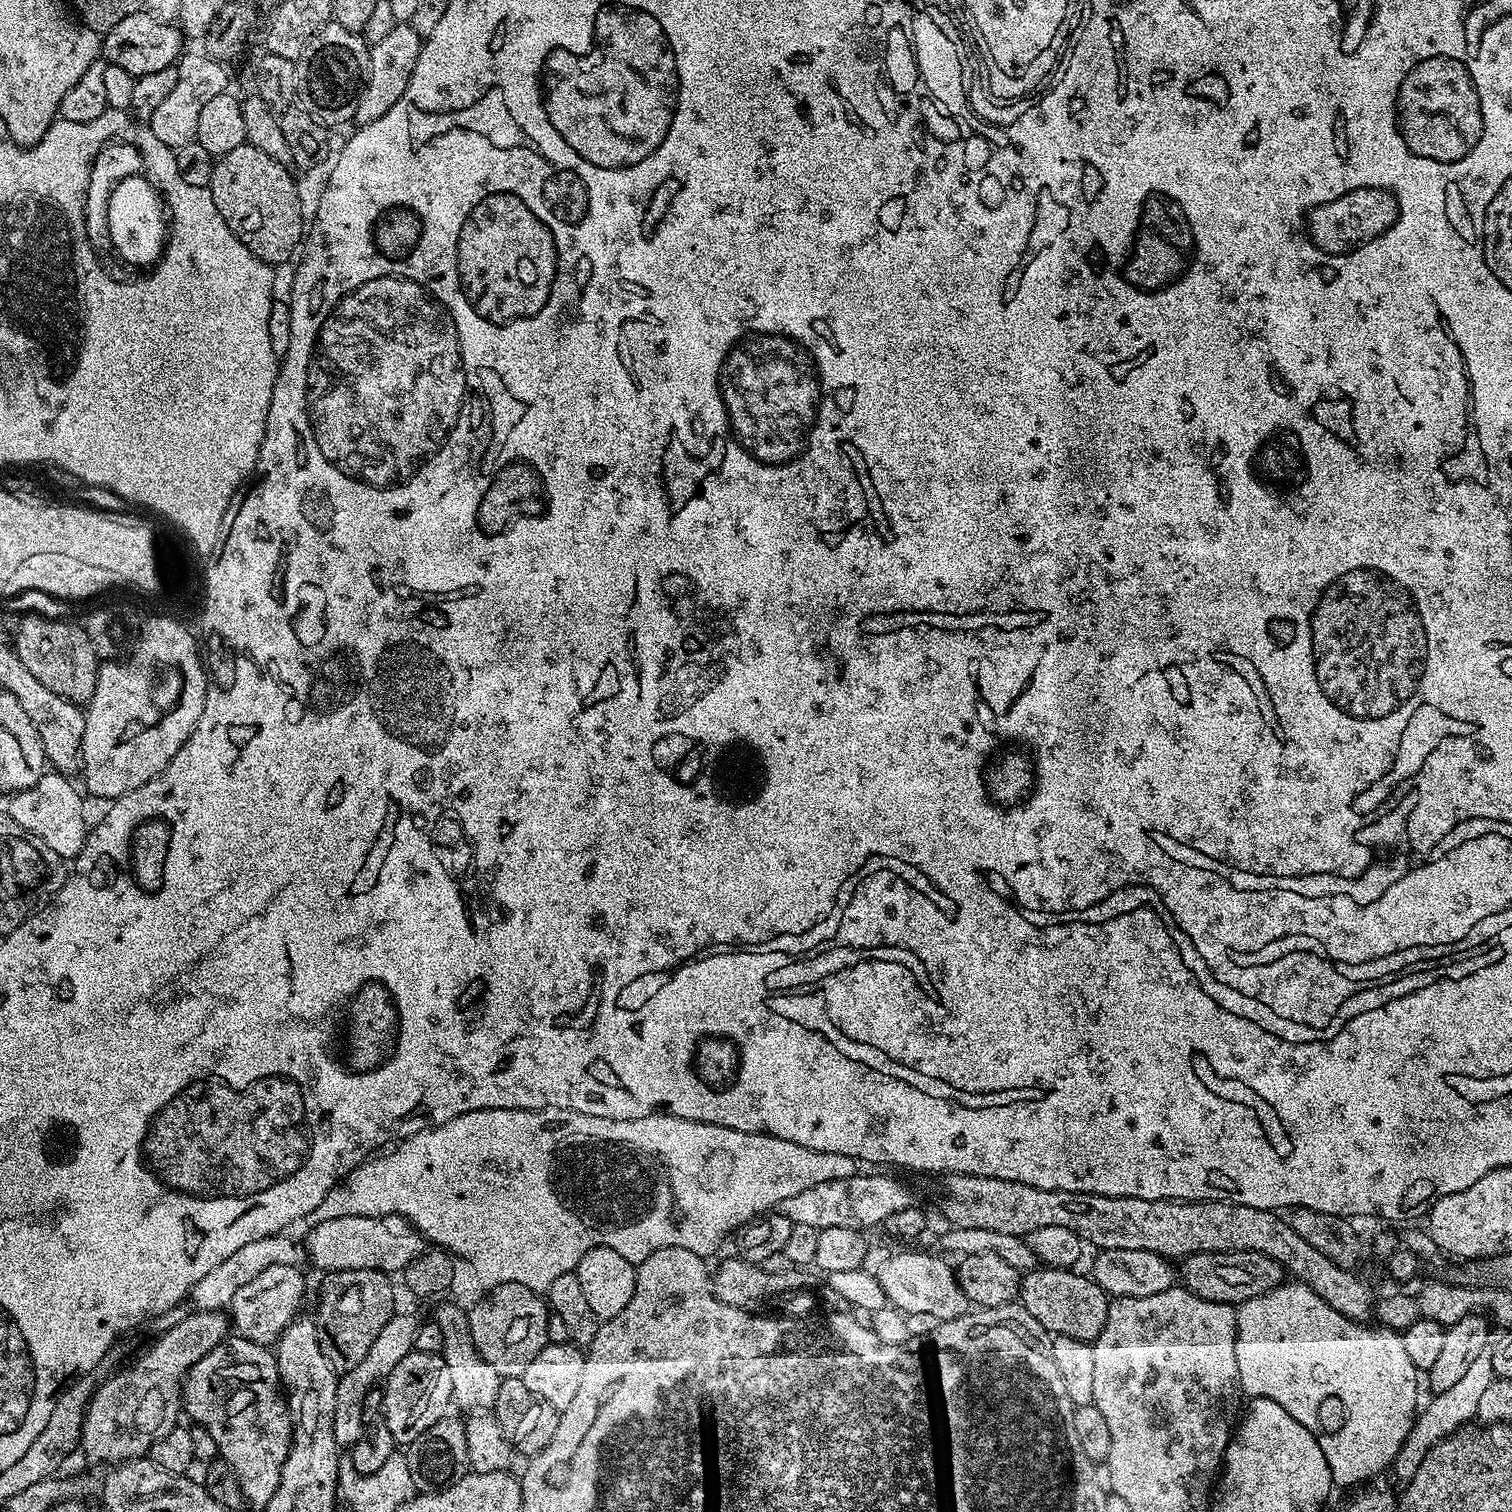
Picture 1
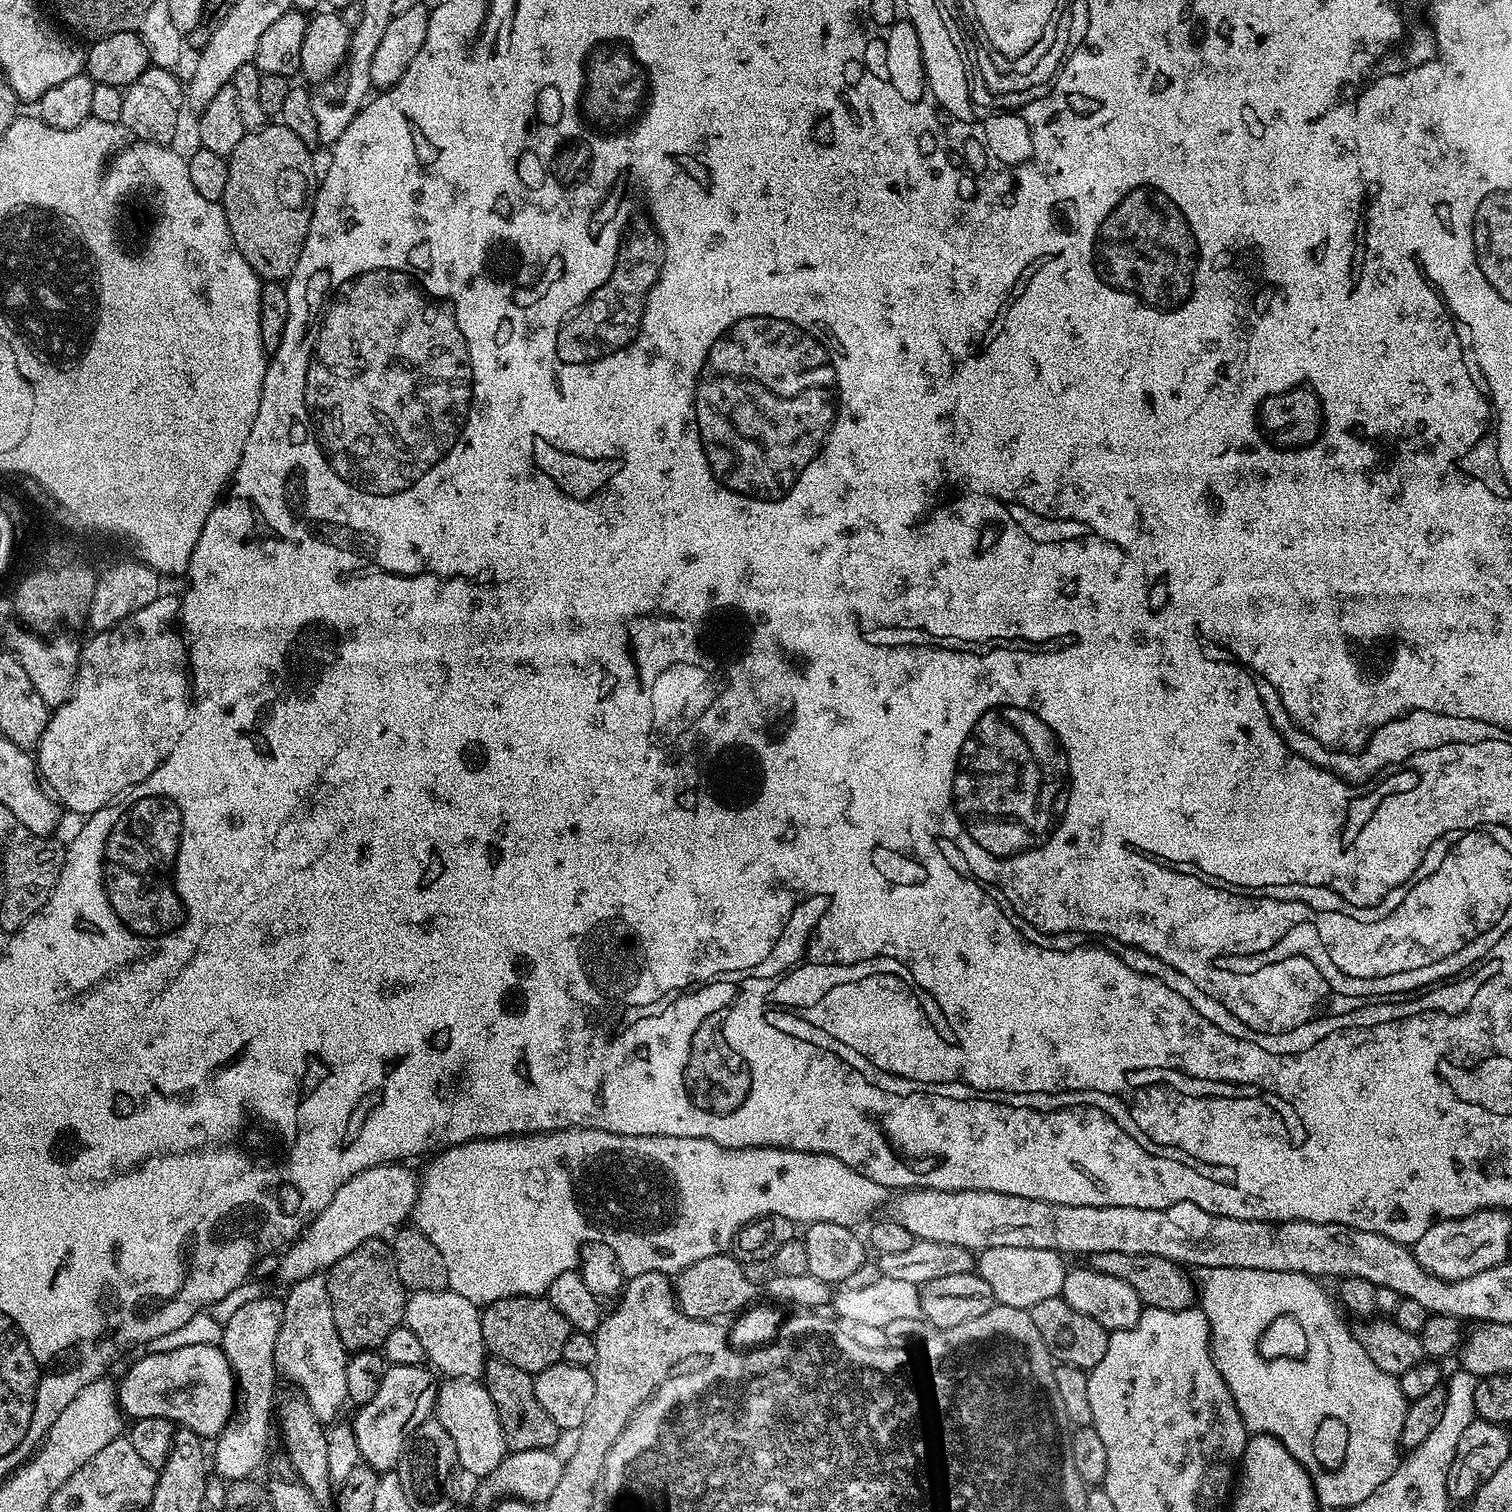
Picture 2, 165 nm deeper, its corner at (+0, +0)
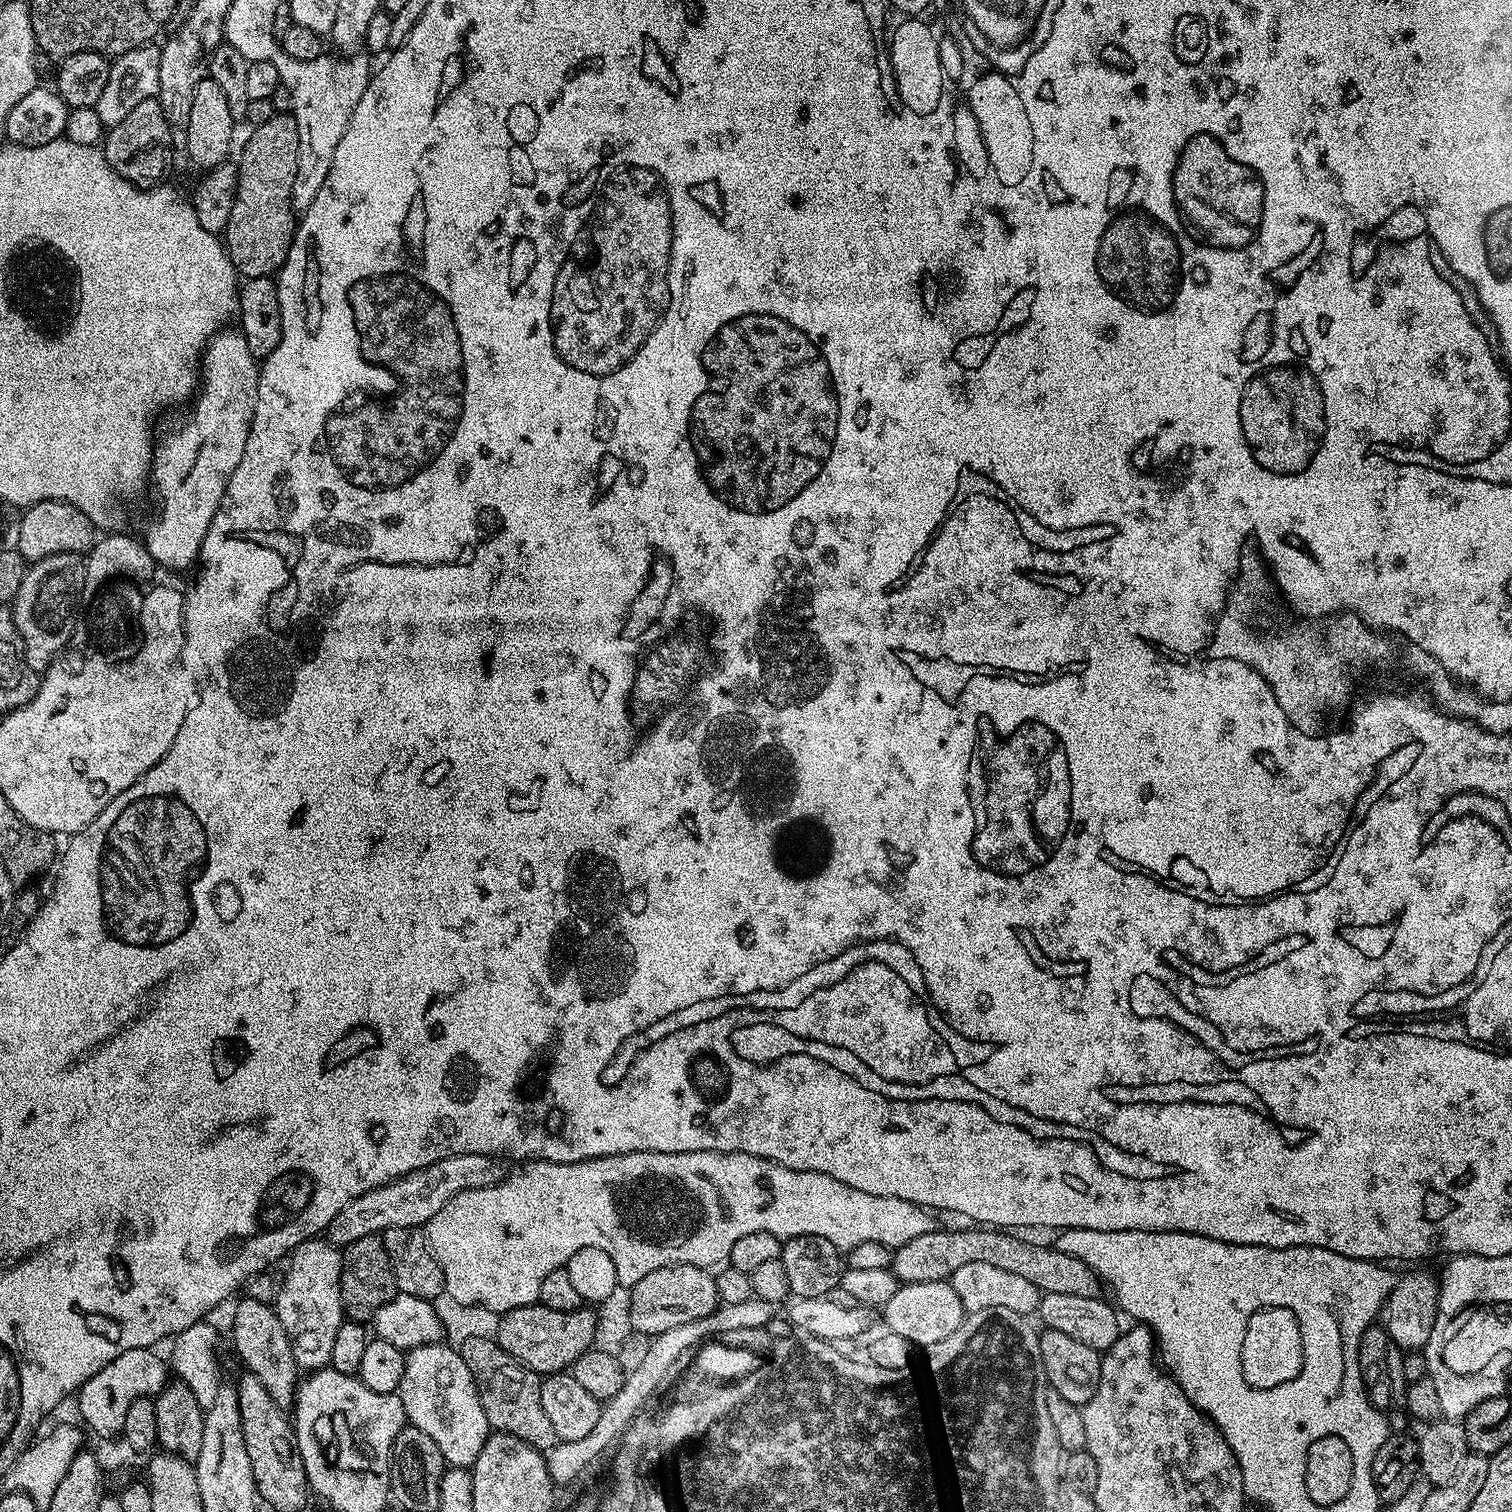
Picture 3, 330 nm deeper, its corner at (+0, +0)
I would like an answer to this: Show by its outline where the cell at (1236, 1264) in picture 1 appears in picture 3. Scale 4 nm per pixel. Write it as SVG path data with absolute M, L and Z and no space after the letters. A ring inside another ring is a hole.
M964 1226L953 1232L927 1232L918 1234L918 1238L910 1238L901 1248L892 1253L890 1271L895 1274L897 1281L906 1284L918 1282L951 1281L952 1275L963 1265L970 1262L987 1262L1001 1270L1008 1270L1011 1274L1026 1278L1038 1288L1041 1293L1050 1294L1078 1294L1082 1298L1100 1296L1102 1281L1096 1271L1082 1258L1074 1258L1055 1248L1044 1244L1031 1244L1028 1240L1019 1240L1019 1235L1008 1230L997 1230L991 1226Z

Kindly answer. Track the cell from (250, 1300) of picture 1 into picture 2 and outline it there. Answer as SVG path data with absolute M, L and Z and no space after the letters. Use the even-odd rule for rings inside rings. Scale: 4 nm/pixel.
M260 1297L241 1307L228 1320L223 1327L223 1338L220 1347L227 1356L231 1364L232 1373L236 1376L236 1386L238 1389L238 1411L232 1419L224 1425L220 1435L215 1437L216 1453L211 1453L210 1464L215 1475L225 1482L233 1480L246 1480L257 1475L260 1463L264 1460L264 1455L268 1452L268 1435L274 1432L274 1396L272 1391L276 1388L278 1373L274 1360L274 1346L277 1345L278 1330L281 1329L281 1318L284 1313L284 1305L281 1299Z

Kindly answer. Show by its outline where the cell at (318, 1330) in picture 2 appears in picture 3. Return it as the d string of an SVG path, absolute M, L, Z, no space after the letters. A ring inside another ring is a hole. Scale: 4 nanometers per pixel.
M313 1238L298 1245L287 1264L284 1281L280 1280L275 1289L274 1307L292 1343L297 1369L319 1370L330 1365L330 1349L338 1326L346 1320L340 1297L342 1252L327 1238Z

